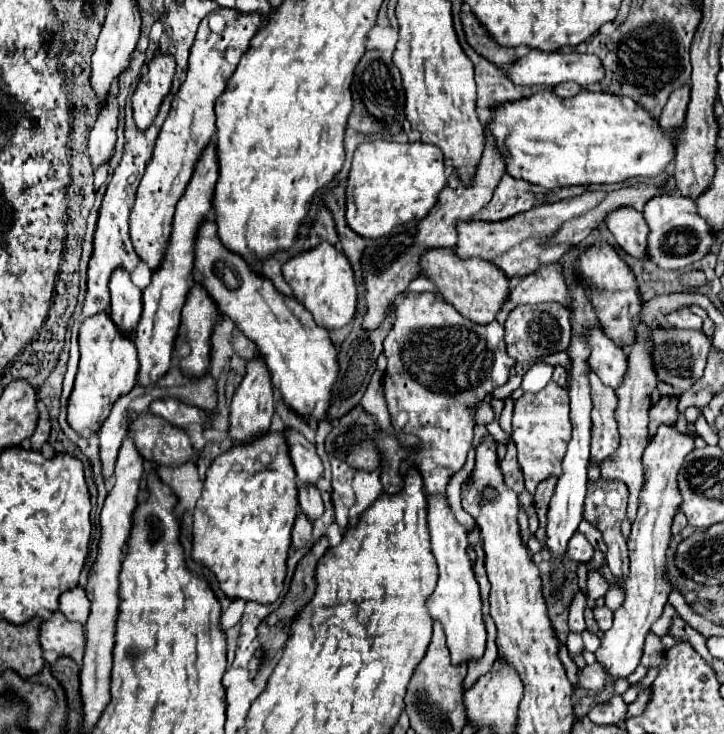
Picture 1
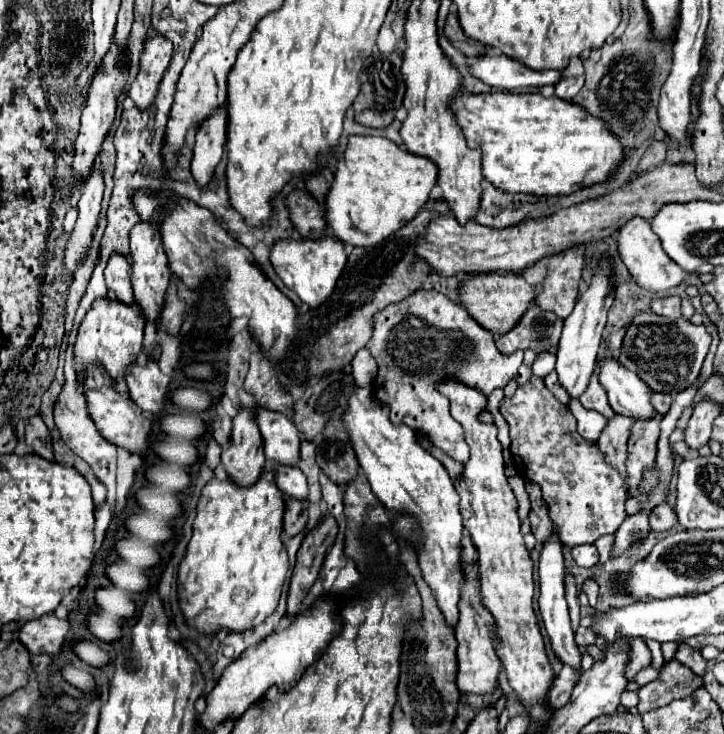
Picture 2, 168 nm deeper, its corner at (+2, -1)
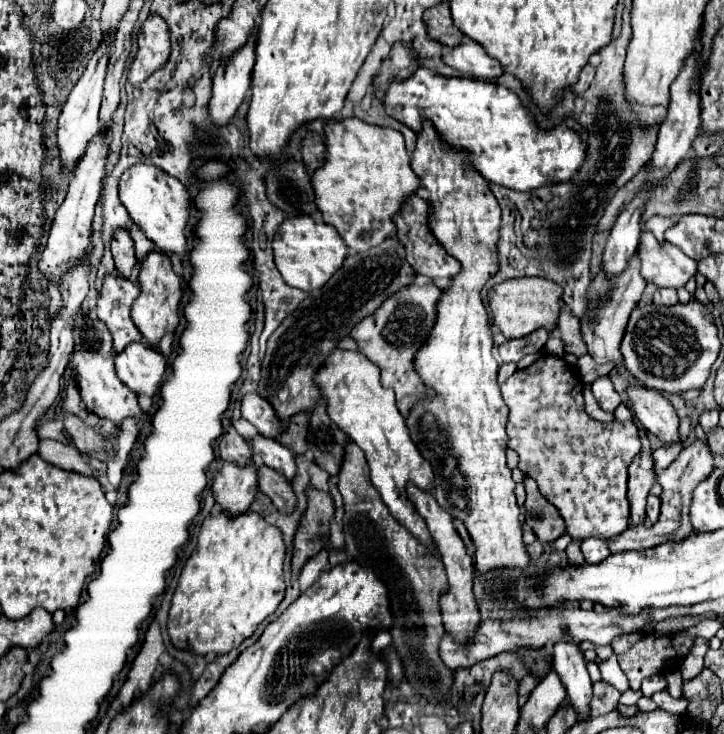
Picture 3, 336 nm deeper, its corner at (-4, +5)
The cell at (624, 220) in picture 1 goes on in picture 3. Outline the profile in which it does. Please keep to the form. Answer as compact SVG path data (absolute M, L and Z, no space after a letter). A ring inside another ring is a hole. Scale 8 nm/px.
M647 230L639 238L641 276L661 288L681 288L697 272L697 262L669 242L657 242Z

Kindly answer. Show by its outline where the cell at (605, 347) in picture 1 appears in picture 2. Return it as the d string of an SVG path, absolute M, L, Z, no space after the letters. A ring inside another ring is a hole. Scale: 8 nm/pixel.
M601 360L599 382L609 396L613 412L629 416L633 420L649 420L657 416L651 404L653 390L635 378L631 370L625 370L617 360Z

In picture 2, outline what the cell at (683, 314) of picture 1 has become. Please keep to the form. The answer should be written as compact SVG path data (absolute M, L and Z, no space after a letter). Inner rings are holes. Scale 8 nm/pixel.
M665 296L665 298L655 298L651 302L651 310L659 316L667 318L681 318L681 298L679 296Z

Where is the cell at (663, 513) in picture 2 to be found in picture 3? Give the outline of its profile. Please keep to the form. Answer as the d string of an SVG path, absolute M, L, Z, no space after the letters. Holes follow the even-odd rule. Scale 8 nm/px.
M649 496L647 498L647 522L655 524L659 520L659 508L661 508L661 498Z

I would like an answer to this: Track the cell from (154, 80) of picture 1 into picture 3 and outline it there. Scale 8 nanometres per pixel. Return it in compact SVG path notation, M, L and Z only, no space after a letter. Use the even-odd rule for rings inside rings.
M151 14L139 32L137 44L139 50L127 76L131 86L141 84L143 80L147 80L147 76L151 76L151 72L163 68L163 64L167 62L167 56L171 52L167 22L161 16Z

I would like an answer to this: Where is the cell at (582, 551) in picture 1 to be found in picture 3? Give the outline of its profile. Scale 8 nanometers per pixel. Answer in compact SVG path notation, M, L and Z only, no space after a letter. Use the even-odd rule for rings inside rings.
M585 538L581 542L581 552L583 552L587 564L599 564L611 554L607 548L607 542L601 538Z

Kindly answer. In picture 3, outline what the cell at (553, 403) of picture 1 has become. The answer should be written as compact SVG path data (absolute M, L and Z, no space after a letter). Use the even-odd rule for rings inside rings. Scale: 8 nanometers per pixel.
M541 356L525 370L517 370L503 386L501 396L509 408L507 436L509 446L519 454L519 468L537 480L543 496L561 512L567 534L573 540L595 537L607 540L627 530L631 514L627 512L627 468L641 450L639 428L633 422L603 424L585 412L583 386L573 368L555 356Z

